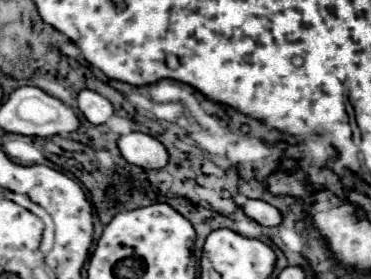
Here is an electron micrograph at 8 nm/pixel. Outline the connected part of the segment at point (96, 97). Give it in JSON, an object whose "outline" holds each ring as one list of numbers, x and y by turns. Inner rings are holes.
{"outline":[[83,89,79,93,77,105,79,105,81,113,87,117,87,121,91,121,93,125,103,125,109,117,113,117,111,101,91,89]]}

